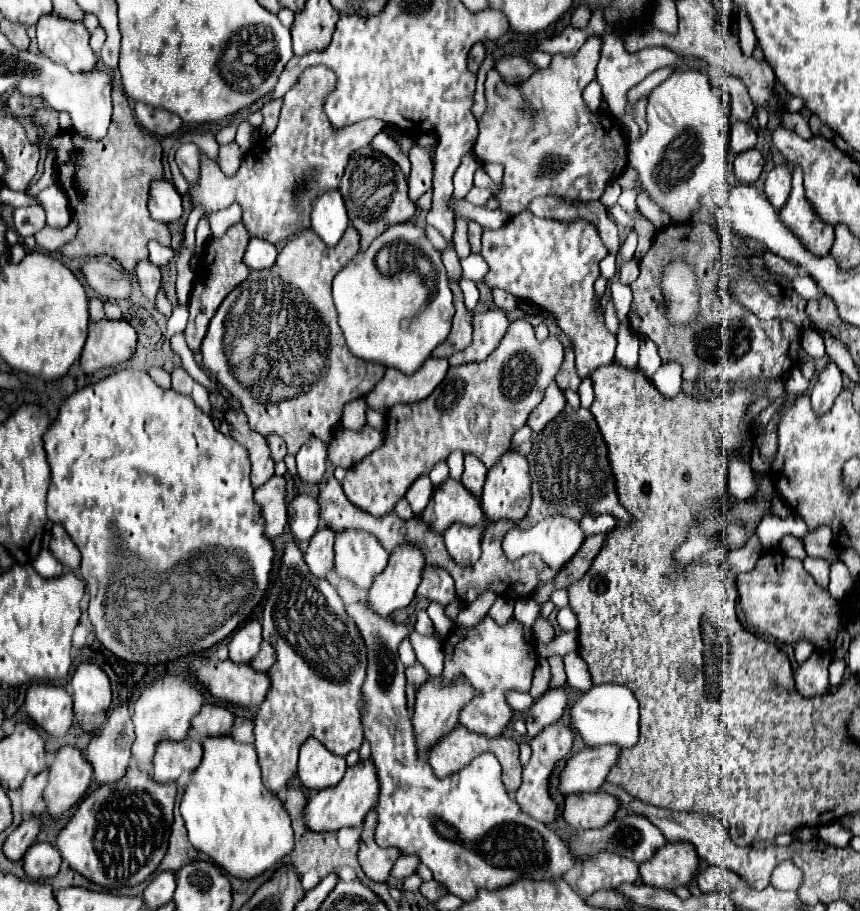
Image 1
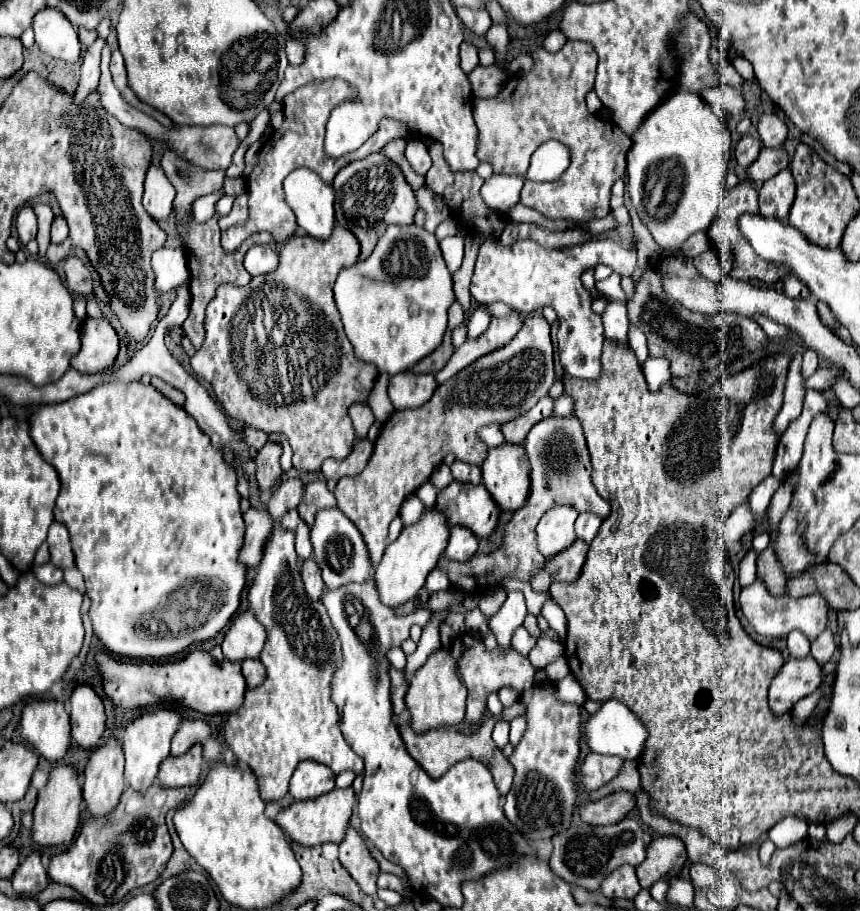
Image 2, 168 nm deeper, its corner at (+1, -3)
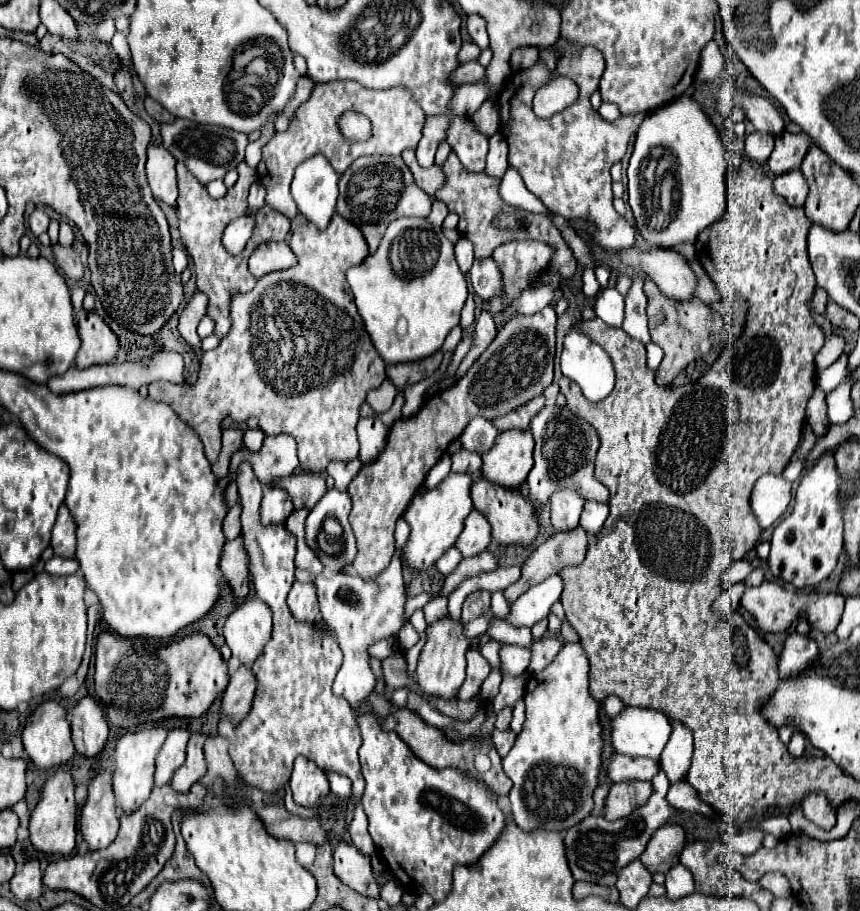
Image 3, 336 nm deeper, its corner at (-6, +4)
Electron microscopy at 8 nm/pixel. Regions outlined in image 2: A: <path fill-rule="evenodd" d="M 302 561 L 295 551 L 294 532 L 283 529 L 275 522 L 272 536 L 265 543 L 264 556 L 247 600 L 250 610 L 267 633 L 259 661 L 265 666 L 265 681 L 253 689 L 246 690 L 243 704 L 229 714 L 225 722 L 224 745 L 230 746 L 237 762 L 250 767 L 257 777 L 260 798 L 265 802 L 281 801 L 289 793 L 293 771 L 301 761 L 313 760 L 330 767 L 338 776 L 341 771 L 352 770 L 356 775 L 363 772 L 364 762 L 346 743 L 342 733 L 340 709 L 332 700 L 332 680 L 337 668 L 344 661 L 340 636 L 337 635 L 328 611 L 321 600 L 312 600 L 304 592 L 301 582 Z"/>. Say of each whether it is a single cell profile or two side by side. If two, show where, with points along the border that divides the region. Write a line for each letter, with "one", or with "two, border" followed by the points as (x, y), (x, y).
A: one

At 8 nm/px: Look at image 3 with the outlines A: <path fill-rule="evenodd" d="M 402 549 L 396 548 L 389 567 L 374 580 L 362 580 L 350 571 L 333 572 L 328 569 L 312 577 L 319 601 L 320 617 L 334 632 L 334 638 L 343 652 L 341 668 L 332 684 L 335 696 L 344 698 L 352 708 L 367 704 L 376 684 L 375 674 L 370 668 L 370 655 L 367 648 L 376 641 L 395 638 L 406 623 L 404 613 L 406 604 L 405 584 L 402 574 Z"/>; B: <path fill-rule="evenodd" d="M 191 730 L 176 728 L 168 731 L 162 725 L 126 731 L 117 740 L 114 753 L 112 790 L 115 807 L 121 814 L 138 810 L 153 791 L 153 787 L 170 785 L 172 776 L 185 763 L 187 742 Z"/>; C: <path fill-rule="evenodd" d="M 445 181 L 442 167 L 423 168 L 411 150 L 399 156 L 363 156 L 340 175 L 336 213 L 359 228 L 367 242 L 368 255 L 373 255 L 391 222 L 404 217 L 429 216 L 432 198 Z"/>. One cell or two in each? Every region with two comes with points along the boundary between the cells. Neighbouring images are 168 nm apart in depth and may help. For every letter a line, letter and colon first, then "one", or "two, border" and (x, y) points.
A: one
B: two, border (168, 731), (162, 746), (154, 757), (154, 786)
C: two, border (402, 155), (401, 159), (412, 175), (412, 180), (432, 197)

